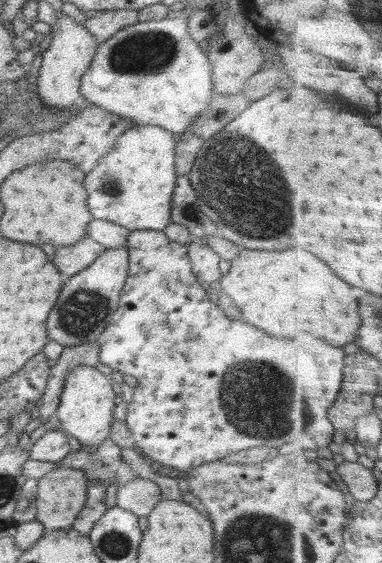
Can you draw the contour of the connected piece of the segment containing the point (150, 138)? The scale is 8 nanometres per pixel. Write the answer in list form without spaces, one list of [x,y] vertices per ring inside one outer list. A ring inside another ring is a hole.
[[[137,125],[125,131],[113,144],[109,153],[99,159],[89,173],[85,174],[83,185],[87,189],[87,207],[95,219],[112,221],[124,228],[135,230],[164,231],[171,223],[171,196],[176,186],[175,137],[157,125]]]

